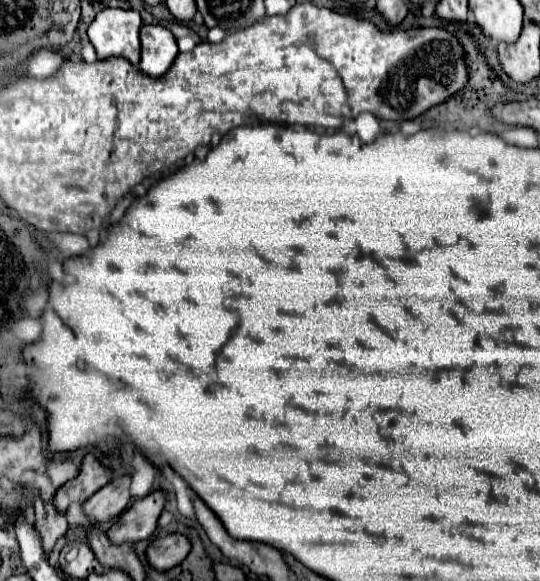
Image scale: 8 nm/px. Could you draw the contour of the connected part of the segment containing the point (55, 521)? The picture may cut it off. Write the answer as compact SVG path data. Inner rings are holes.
M36 500L36 502L34 502L34 508L36 508L34 528L36 528L36 532L40 534L44 554L50 556L56 540L66 534L68 522L66 522L66 516L64 516L64 514L56 512L56 508L54 508L52 502L46 502L46 504L44 504L42 500Z

